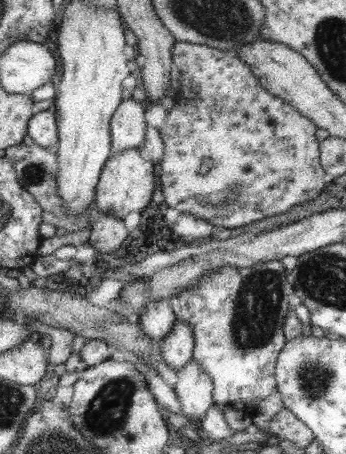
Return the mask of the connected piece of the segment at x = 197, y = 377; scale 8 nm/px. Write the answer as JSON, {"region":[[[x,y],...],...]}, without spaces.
{"region":[[[193,360],[187,367],[177,372],[175,389],[185,416],[193,424],[199,424],[215,407],[215,386],[206,371]]]}

